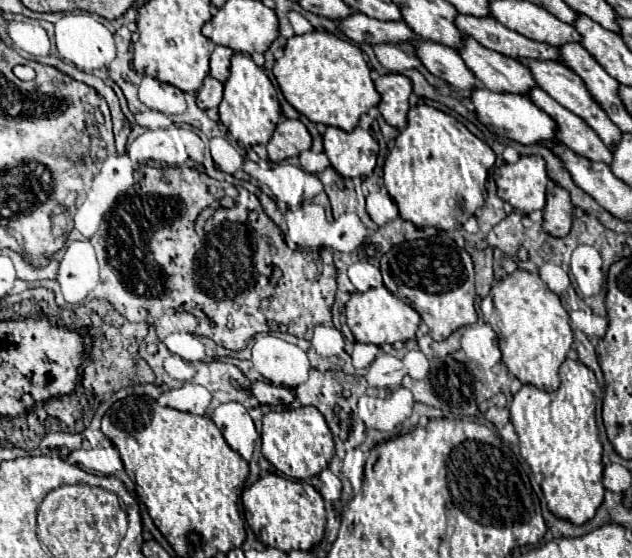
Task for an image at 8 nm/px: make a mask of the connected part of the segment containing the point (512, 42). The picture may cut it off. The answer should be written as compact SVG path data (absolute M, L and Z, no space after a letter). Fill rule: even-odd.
M457 16L457 28L467 34L477 38L485 48L495 50L499 54L505 54L509 58L545 58L545 60L555 60L557 62L557 48L535 42L531 38L525 38L517 34L515 30L509 30L507 26L501 26L495 18L473 18L473 16Z

